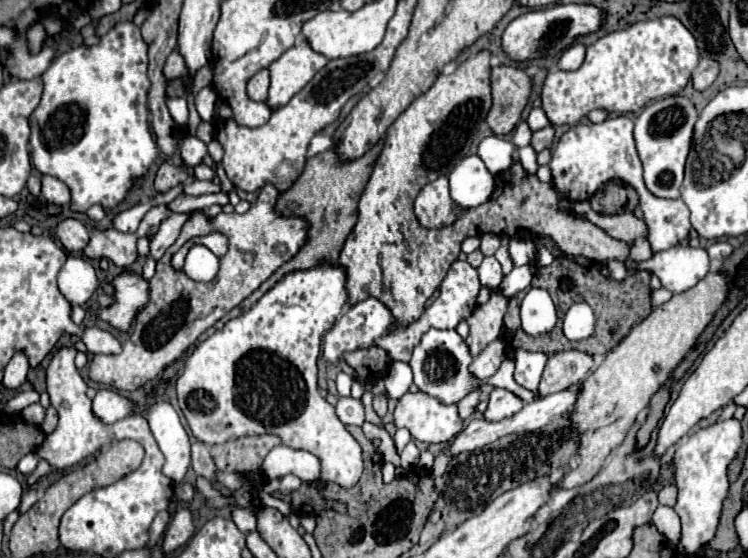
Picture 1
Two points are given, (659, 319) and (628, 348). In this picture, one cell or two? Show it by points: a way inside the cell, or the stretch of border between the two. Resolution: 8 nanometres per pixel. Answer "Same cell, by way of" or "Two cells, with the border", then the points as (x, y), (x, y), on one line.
Same cell, by way of (650, 342)

